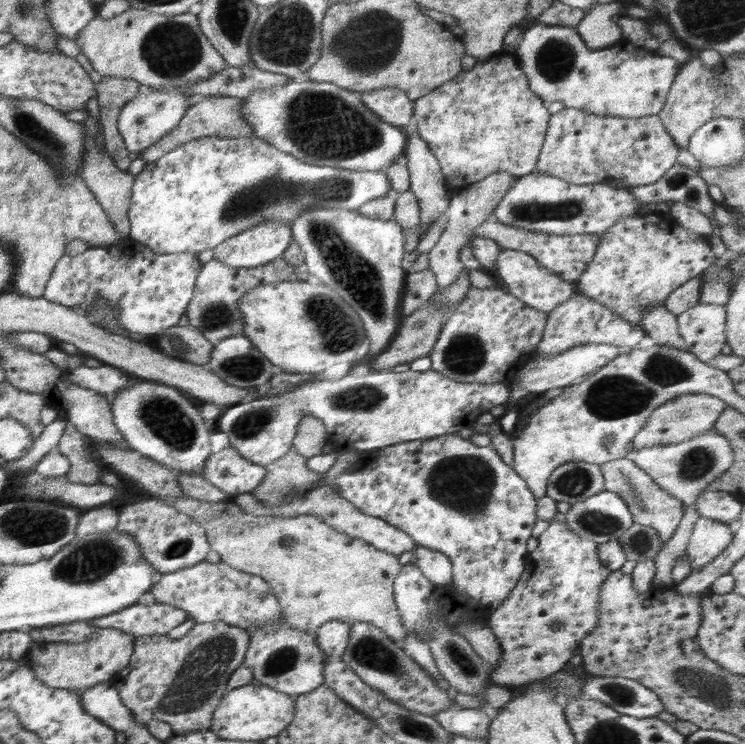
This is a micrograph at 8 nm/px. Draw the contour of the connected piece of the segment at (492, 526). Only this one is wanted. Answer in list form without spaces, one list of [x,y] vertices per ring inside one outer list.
[[[453,433],[422,441],[402,442],[399,445],[388,446],[383,449],[374,449],[371,453],[361,456],[358,464],[349,472],[346,471],[336,478],[334,488],[336,487],[339,488],[341,497],[348,499],[362,514],[376,516],[384,522],[399,528],[419,546],[443,552],[452,563],[453,580],[451,584],[454,586],[456,593],[462,593],[465,597],[476,600],[485,608],[487,616],[490,616],[507,599],[516,581],[523,573],[524,558],[529,554],[527,548],[528,538],[532,537],[534,523],[539,520],[536,514],[538,501],[536,495],[532,494],[532,491],[528,488],[526,481],[516,474],[512,466],[502,462],[500,455],[491,446],[475,446],[470,440],[464,440],[464,438],[460,438],[456,433]]]

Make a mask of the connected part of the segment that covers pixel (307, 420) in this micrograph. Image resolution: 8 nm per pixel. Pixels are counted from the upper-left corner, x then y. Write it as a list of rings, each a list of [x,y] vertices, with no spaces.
[[[304,416],[304,420],[300,420],[292,448],[309,459],[317,454],[323,454],[321,450],[327,445],[327,437],[328,434],[322,421],[312,416]]]

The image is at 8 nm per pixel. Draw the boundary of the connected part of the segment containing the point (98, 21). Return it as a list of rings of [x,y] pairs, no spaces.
[[[200,3],[192,5],[182,14],[172,16],[155,15],[144,9],[129,6],[114,18],[94,17],[74,39],[80,47],[80,53],[90,61],[94,71],[104,76],[131,78],[141,85],[152,88],[186,87],[198,81],[205,81],[226,67],[222,56],[203,35],[199,27],[197,16],[200,11]]]

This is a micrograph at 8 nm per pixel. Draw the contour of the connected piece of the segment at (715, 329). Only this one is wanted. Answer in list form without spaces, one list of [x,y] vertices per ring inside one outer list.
[[[700,302],[679,314],[683,348],[702,362],[712,362],[726,342],[726,315],[725,306]]]

